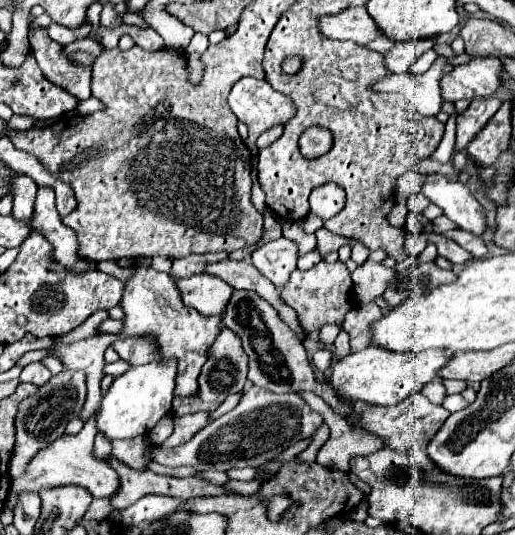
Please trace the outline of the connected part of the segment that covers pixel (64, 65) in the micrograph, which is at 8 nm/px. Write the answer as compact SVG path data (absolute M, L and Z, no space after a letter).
M30 22L28 40L38 60L38 66L50 82L66 88L78 100L86 100L90 96L90 66L76 66L76 62L72 62L68 54L64 54L64 46L48 36L48 28L32 26Z

